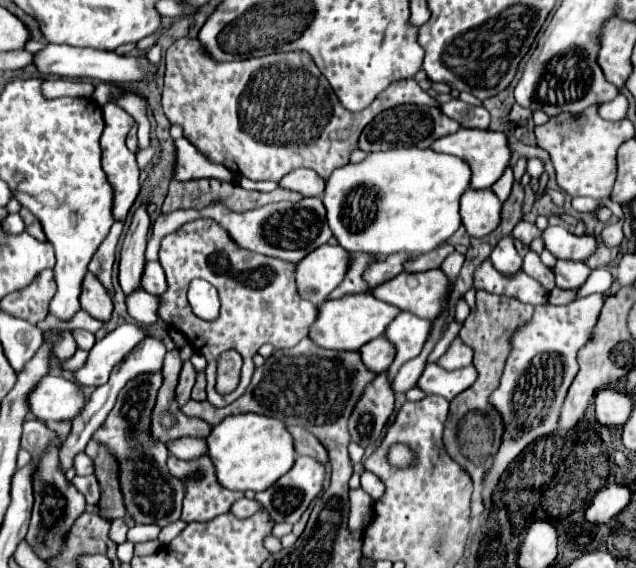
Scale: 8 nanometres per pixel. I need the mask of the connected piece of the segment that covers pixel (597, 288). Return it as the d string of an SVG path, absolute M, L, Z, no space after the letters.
M593 269L589 279L583 283L579 291L579 299L591 293L605 293L611 289L613 283L615 283L615 275L609 269Z

